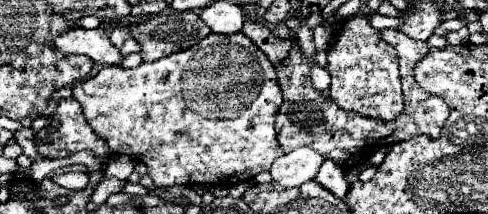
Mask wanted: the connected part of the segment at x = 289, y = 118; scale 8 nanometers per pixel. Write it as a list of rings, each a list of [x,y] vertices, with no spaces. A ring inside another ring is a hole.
[[[382,29],[384,39],[394,45],[394,49],[400,55],[400,79],[404,89],[404,113],[396,121],[384,123],[384,121],[370,121],[368,117],[358,117],[358,113],[346,113],[344,109],[338,109],[330,99],[326,99],[320,91],[314,91],[310,85],[310,63],[300,53],[300,47],[294,41],[294,49],[290,53],[288,63],[276,67],[276,77],[280,81],[284,103],[276,115],[276,133],[278,141],[284,153],[294,151],[296,147],[312,147],[316,149],[324,159],[334,159],[344,165],[344,169],[352,169],[364,161],[368,161],[370,153],[382,145],[392,145],[398,141],[404,141],[408,137],[426,133],[430,137],[438,137],[446,117],[448,117],[448,105],[434,95],[424,93],[418,89],[414,81],[414,65],[416,61],[430,51],[426,41],[414,41],[406,37],[398,29]]]

